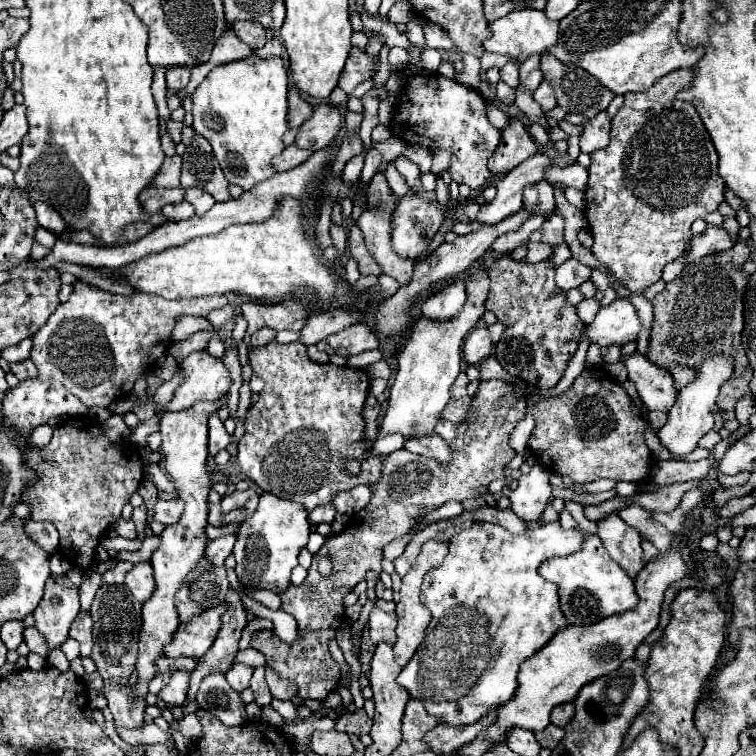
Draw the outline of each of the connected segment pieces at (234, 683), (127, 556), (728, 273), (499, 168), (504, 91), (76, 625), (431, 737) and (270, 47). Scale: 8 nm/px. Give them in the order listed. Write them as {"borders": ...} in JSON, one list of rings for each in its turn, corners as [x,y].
{"borders":[[[[234,663],[232,669],[226,673],[226,679],[230,683],[230,687],[238,693],[242,693],[244,689],[248,689],[250,677],[252,677],[252,667],[250,665],[242,665],[242,663]]],[[[152,536],[152,538],[144,538],[144,544],[138,551],[119,551],[118,554],[113,558],[115,561],[128,560],[133,563],[139,563],[143,560],[149,560],[152,553],[157,549],[159,545],[159,539],[157,536]]],[[[738,239],[730,251],[710,253],[702,261],[690,263],[684,271],[666,285],[658,297],[652,299],[654,307],[654,325],[650,331],[648,359],[658,367],[668,367],[680,363],[686,367],[696,367],[706,353],[728,353],[734,359],[734,375],[722,385],[718,407],[720,411],[734,411],[736,403],[750,395],[752,369],[748,357],[742,349],[742,327],[744,327],[744,293],[748,283],[748,273],[742,271],[742,265],[750,259],[752,247]]],[[[511,119],[501,131],[502,141],[496,153],[490,157],[490,171],[506,175],[524,159],[536,153],[536,143],[523,123],[517,119]]],[[[498,81],[498,85],[496,85],[496,95],[498,95],[498,99],[502,101],[502,103],[506,103],[506,105],[510,105],[510,103],[514,103],[514,89],[512,87],[508,87],[504,81]]],[[[80,613],[76,621],[70,627],[70,637],[80,643],[82,657],[90,657],[94,647],[94,635],[92,635],[92,619],[86,613]]],[[[498,707],[490,709],[488,717],[484,717],[482,721],[476,721],[474,725],[438,725],[436,729],[432,729],[424,739],[426,743],[430,745],[430,749],[436,753],[436,755],[448,755],[448,753],[454,753],[456,749],[460,749],[462,745],[474,741],[484,729],[488,729],[490,723],[496,721],[496,713],[498,713]]],[[[274,37],[274,39],[270,39],[263,48],[256,50],[255,53],[261,58],[266,58],[270,55],[276,55],[276,57],[278,57],[278,55],[282,53],[282,43]]]]}

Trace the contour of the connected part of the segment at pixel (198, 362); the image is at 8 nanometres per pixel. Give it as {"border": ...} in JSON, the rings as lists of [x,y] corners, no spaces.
{"border":[[[208,351],[190,353],[190,357],[182,361],[182,373],[184,381],[166,407],[168,411],[188,409],[196,401],[218,401],[232,385],[228,367]]]}

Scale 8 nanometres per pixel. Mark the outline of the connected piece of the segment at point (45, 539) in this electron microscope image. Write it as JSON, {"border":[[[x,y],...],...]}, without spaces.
{"border":[[[28,519],[24,525],[24,531],[36,545],[40,545],[50,555],[58,549],[58,531],[52,523],[46,523],[46,521],[38,523],[38,521]]]}

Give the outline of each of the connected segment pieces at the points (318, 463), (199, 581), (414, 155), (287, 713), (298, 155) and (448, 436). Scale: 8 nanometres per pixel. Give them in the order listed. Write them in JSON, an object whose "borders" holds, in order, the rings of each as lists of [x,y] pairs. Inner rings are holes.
{"borders":[[[[274,341],[266,347],[254,347],[250,351],[250,367],[266,385],[258,401],[250,407],[246,415],[246,425],[244,425],[246,433],[238,441],[238,451],[240,451],[238,465],[240,465],[240,471],[248,479],[252,479],[262,491],[274,493],[276,497],[282,497],[284,501],[300,503],[306,507],[306,511],[312,511],[318,505],[330,503],[338,491],[348,491],[360,483],[368,485],[370,479],[366,477],[376,477],[376,479],[380,477],[382,461],[386,459],[386,455],[363,461],[361,472],[356,477],[348,475],[342,469],[345,460],[360,459],[364,452],[370,450],[363,442],[362,407],[370,387],[366,371],[338,367],[332,363],[326,363],[326,365],[312,363],[302,343],[278,345]]],[[[204,559],[198,561],[178,591],[176,607],[182,623],[190,621],[198,613],[204,613],[210,607],[216,607],[226,601],[230,583],[226,579],[224,567],[212,567]]],[[[406,145],[404,155],[406,155],[406,159],[412,159],[420,167],[420,173],[430,171],[430,167],[432,167],[432,151],[430,149],[420,147],[420,145]]],[[[272,699],[270,703],[272,709],[276,709],[286,721],[292,721],[296,717],[296,707],[292,705],[292,701],[282,701],[282,699]]],[[[292,143],[292,145],[288,145],[288,147],[282,151],[282,155],[274,157],[272,167],[274,167],[278,173],[280,173],[280,171],[288,171],[288,169],[296,167],[298,163],[306,161],[310,155],[312,155],[310,149],[302,149],[302,147],[298,147],[296,143]]],[[[440,421],[440,425],[436,425],[436,433],[446,439],[446,443],[452,443],[458,437],[458,425],[450,423],[450,421]]]]}

